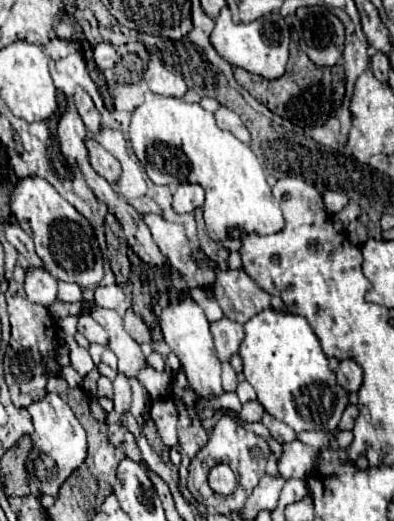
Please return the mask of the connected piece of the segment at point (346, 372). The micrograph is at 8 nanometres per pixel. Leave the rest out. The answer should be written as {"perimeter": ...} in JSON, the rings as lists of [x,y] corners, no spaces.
{"perimeter":[[[341,360],[339,370],[337,370],[337,382],[347,390],[347,392],[357,392],[363,382],[363,368],[355,360]]]}

